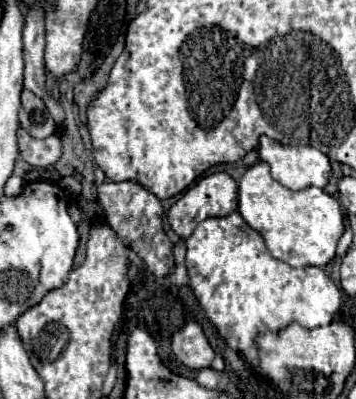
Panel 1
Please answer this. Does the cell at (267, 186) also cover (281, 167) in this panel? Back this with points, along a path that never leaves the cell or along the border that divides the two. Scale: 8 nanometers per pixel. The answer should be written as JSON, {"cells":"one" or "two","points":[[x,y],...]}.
{"cells":"two","points":[[260,160],[268,163],[271,168],[271,175],[281,185],[291,189],[291,191],[302,191],[309,187],[327,189]]}

